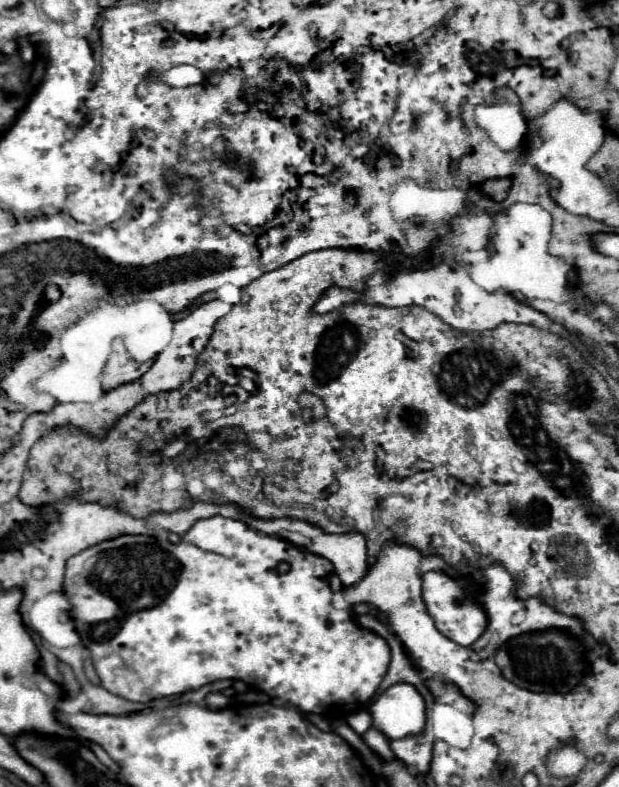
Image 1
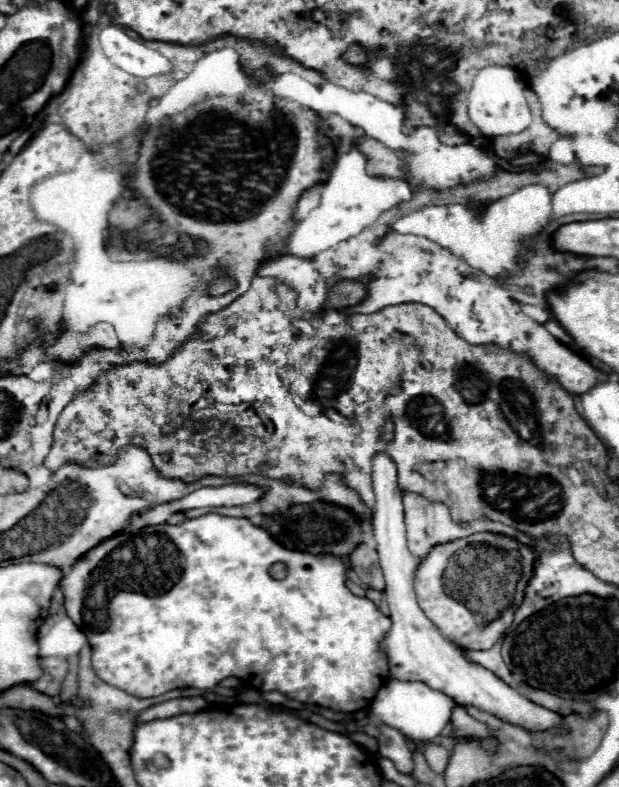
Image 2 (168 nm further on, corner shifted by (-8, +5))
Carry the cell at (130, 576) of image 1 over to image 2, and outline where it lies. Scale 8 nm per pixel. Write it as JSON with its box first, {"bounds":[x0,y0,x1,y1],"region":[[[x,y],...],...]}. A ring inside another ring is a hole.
{"bounds":[63,514,391,714],"region":[[[205,514],[193,520],[185,520],[181,526],[167,526],[167,534],[157,534],[151,528],[143,528],[139,532],[121,532],[117,536],[107,538],[105,542],[97,544],[91,552],[81,556],[63,578],[63,592],[65,592],[65,610],[69,618],[83,630],[91,648],[93,648],[93,670],[95,674],[111,686],[117,686],[133,696],[151,698],[161,696],[175,688],[199,688],[199,690],[213,690],[221,678],[237,676],[237,678],[265,678],[265,692],[277,690],[293,700],[303,704],[317,704],[323,708],[331,708],[335,712],[351,714],[355,710],[365,708],[377,694],[377,690],[387,680],[387,656],[383,656],[383,648],[379,648],[379,640],[387,636],[391,630],[391,620],[383,616],[377,606],[367,600],[359,598],[349,592],[345,586],[345,566],[343,560],[337,556],[311,556],[309,552],[291,552],[283,548],[283,544],[275,544],[267,530],[255,526],[249,518],[231,518],[221,514]],[[187,528],[187,530],[185,530]],[[191,532],[193,534],[191,534]],[[275,562],[283,562],[289,566],[289,574],[283,580],[273,580],[269,576],[269,566]],[[107,588],[105,598],[99,590]],[[109,616],[109,620],[107,620]]]}

